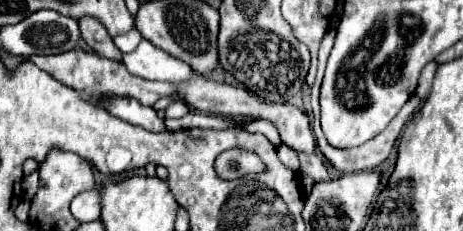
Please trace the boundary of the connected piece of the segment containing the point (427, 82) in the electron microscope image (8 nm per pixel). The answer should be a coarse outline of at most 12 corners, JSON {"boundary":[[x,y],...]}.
{"boundary":[[435,61],[427,63],[419,77],[417,95],[425,99],[437,71]]}

